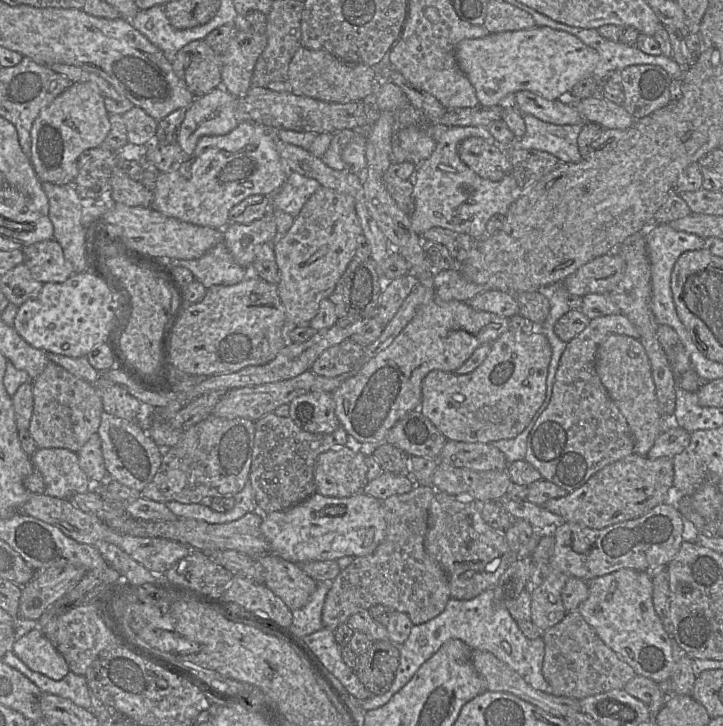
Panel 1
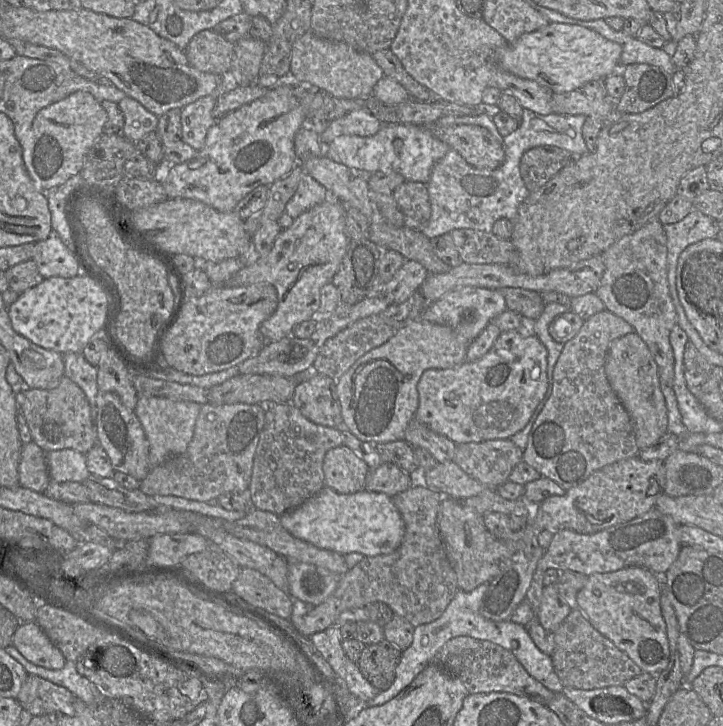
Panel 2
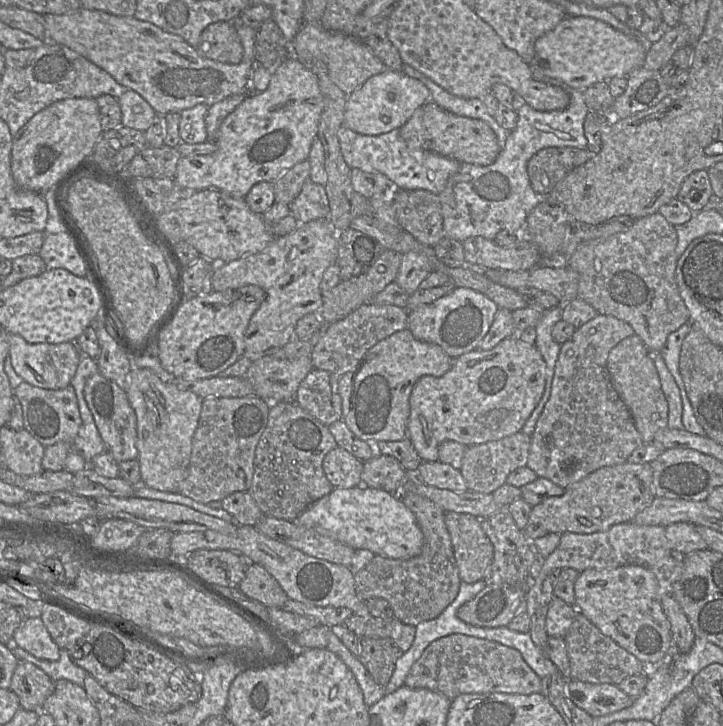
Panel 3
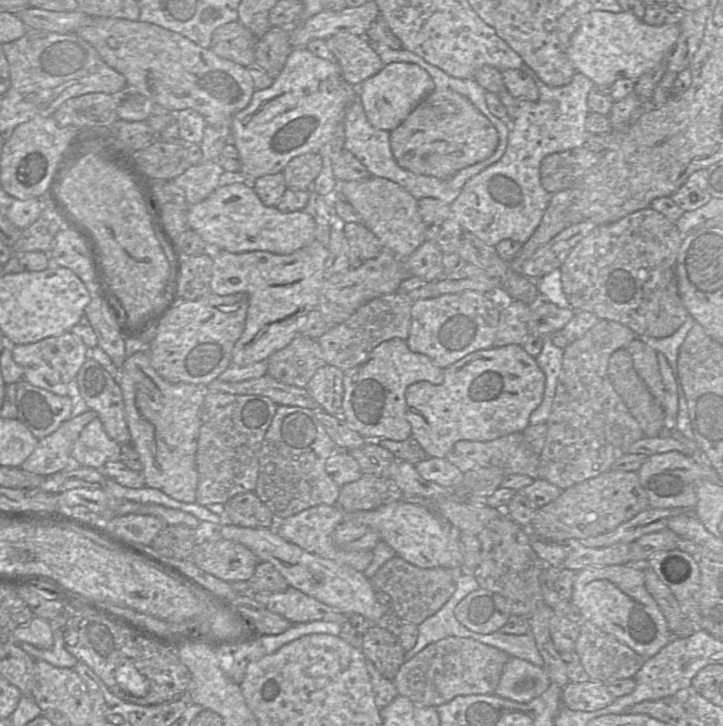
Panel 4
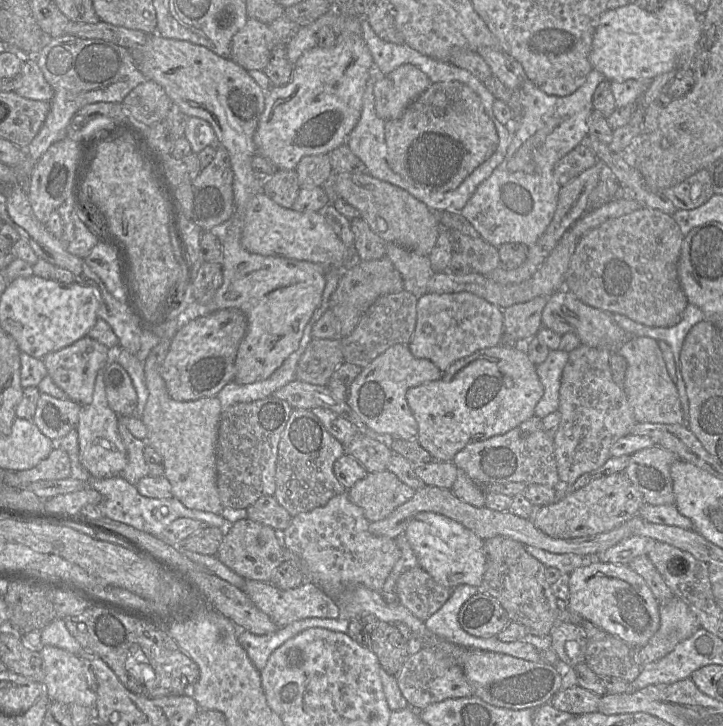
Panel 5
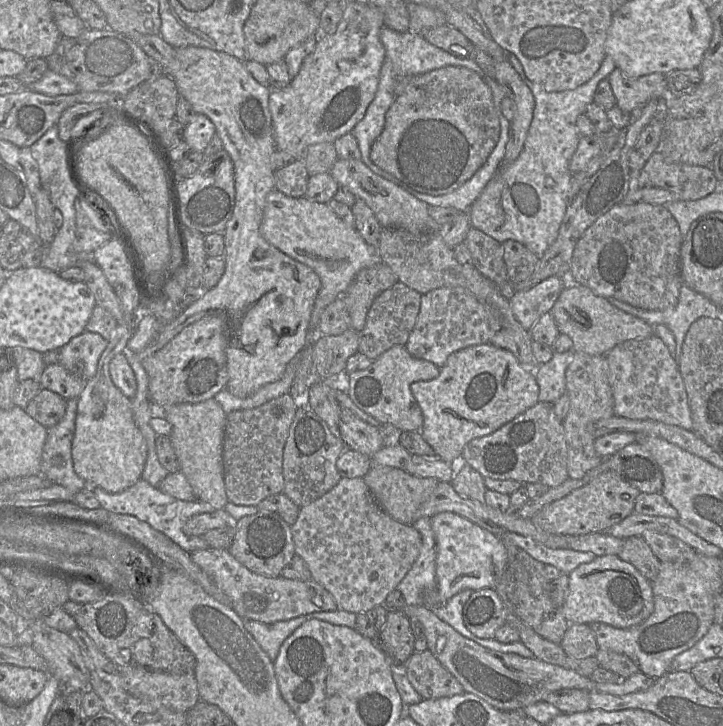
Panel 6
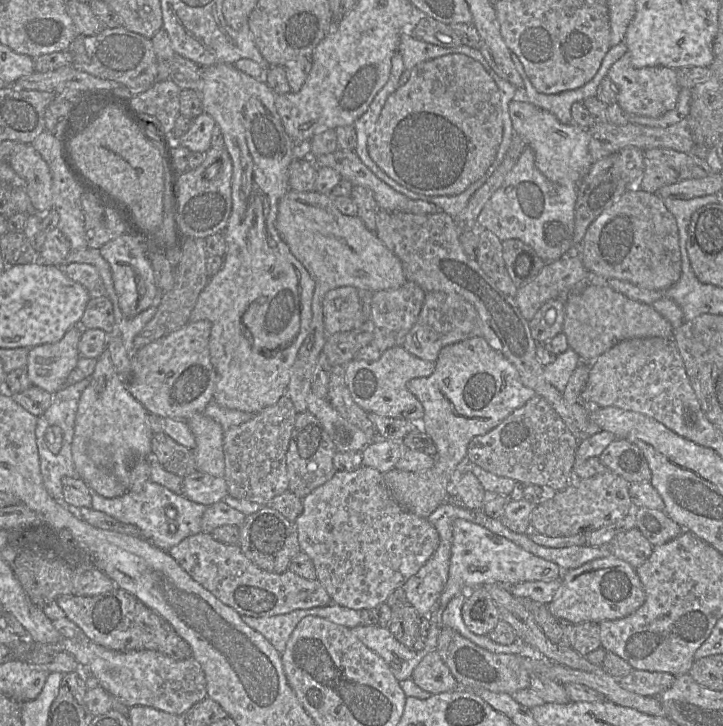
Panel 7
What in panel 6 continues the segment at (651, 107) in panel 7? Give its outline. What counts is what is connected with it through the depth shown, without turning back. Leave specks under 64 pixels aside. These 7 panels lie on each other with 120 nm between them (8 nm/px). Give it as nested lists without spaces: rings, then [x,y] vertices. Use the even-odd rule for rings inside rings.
[[[618,68],[608,76],[616,105],[626,113],[643,105],[651,99],[659,99],[668,95],[666,75],[651,73],[637,78],[629,78]]]

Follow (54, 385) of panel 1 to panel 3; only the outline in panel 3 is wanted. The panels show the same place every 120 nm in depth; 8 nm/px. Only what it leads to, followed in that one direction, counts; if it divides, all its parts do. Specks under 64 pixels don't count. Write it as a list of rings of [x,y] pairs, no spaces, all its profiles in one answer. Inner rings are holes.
[[[25,381],[12,389],[20,401],[23,411],[24,429],[27,430],[44,447],[58,442],[73,444],[82,424],[77,397],[70,384],[63,389],[44,389]]]

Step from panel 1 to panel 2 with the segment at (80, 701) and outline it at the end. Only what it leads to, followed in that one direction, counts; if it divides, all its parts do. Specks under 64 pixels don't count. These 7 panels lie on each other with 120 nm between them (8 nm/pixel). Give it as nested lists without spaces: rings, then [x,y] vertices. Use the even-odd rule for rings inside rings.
[[[13,645],[6,647],[5,651],[19,662],[28,674],[39,676],[58,686],[66,688],[76,698],[88,706],[93,707],[101,701],[100,695],[92,683],[78,673],[75,662],[66,660],[62,669],[49,670],[29,662]]]

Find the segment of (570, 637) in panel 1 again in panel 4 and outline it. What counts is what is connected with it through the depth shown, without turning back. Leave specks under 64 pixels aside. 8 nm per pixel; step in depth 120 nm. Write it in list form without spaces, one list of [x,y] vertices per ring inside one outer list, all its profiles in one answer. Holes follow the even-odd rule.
[[[583,621],[579,627],[580,634],[576,641],[575,652],[589,675],[590,681],[606,682],[633,678],[642,668],[646,658],[637,654],[612,635],[603,632],[590,621]]]

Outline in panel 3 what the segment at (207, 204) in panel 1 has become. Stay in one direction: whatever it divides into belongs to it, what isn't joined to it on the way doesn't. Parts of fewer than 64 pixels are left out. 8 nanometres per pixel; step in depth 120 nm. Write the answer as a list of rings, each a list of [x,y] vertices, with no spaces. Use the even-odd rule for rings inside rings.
[[[294,56],[286,58],[276,69],[270,71],[271,78],[268,87],[262,92],[252,91],[248,93],[246,98],[223,120],[219,127],[218,135],[215,141],[217,149],[213,153],[208,155],[188,155],[180,157],[176,165],[176,172],[173,179],[175,183],[182,190],[184,190],[184,192],[196,192],[204,189],[218,189],[234,198],[243,199],[254,184],[262,181],[274,182],[283,172],[293,167],[298,162],[308,158],[312,141],[315,137],[317,137],[318,123],[324,106],[324,100],[319,89],[317,77]]]

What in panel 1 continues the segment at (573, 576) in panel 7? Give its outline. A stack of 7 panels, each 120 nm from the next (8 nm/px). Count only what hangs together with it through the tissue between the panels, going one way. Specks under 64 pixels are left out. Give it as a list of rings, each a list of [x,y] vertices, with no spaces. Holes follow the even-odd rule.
[[[621,569],[586,582],[589,596],[579,605],[577,611],[604,644],[629,664],[637,675],[650,678],[658,684],[670,679],[676,665],[672,656],[673,638],[665,630],[654,609],[652,577],[633,569]]]

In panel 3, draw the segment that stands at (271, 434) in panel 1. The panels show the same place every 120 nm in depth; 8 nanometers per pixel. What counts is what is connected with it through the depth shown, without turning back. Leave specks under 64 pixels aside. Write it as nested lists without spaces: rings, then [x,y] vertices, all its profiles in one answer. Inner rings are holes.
[[[270,402],[267,426],[255,450],[254,474],[248,491],[263,515],[294,521],[311,504],[329,494],[334,487],[325,476],[322,463],[326,454],[337,446],[328,427],[296,403]]]

